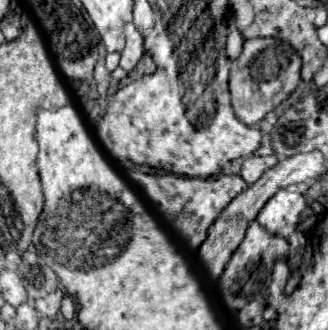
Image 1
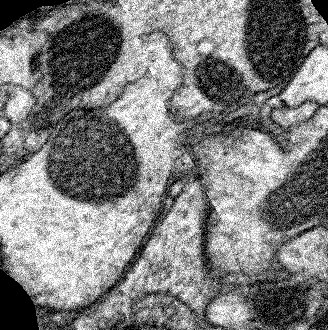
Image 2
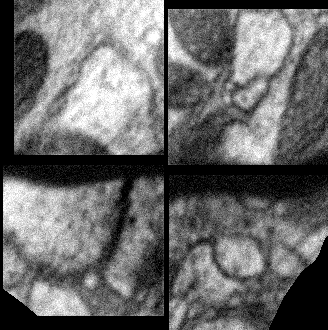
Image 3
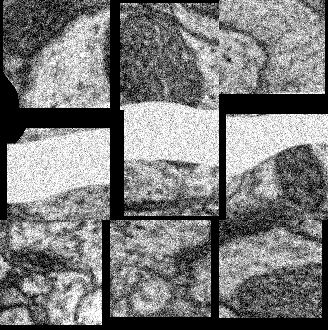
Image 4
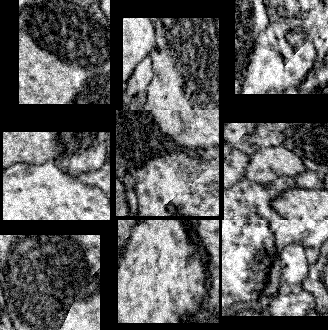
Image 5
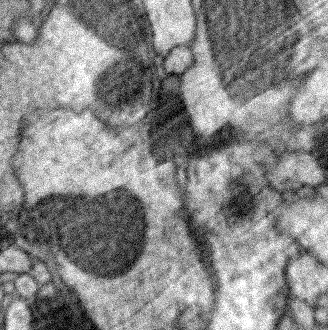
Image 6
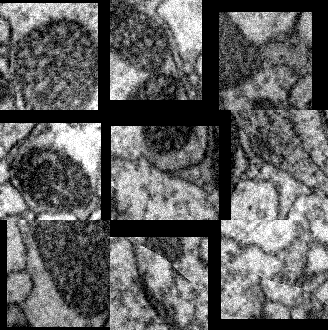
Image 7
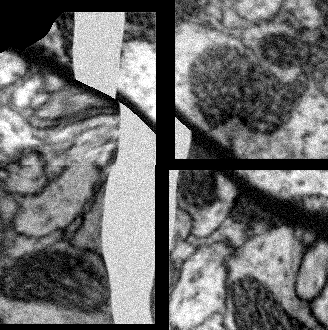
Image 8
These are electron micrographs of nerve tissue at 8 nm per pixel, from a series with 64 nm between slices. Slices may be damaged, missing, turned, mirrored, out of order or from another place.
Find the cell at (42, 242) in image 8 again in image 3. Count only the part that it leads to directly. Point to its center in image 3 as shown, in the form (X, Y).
(283, 265)

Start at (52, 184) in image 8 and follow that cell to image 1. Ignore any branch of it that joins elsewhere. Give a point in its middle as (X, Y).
(282, 211)

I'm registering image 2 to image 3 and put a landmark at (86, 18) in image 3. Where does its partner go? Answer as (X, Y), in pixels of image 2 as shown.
(156, 1)

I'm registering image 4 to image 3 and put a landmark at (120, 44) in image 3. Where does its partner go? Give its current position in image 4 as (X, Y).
(266, 59)

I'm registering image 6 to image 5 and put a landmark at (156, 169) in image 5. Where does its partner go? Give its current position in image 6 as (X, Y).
(209, 157)

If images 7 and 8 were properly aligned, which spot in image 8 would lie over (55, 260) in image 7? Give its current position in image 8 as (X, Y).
(288, 326)

